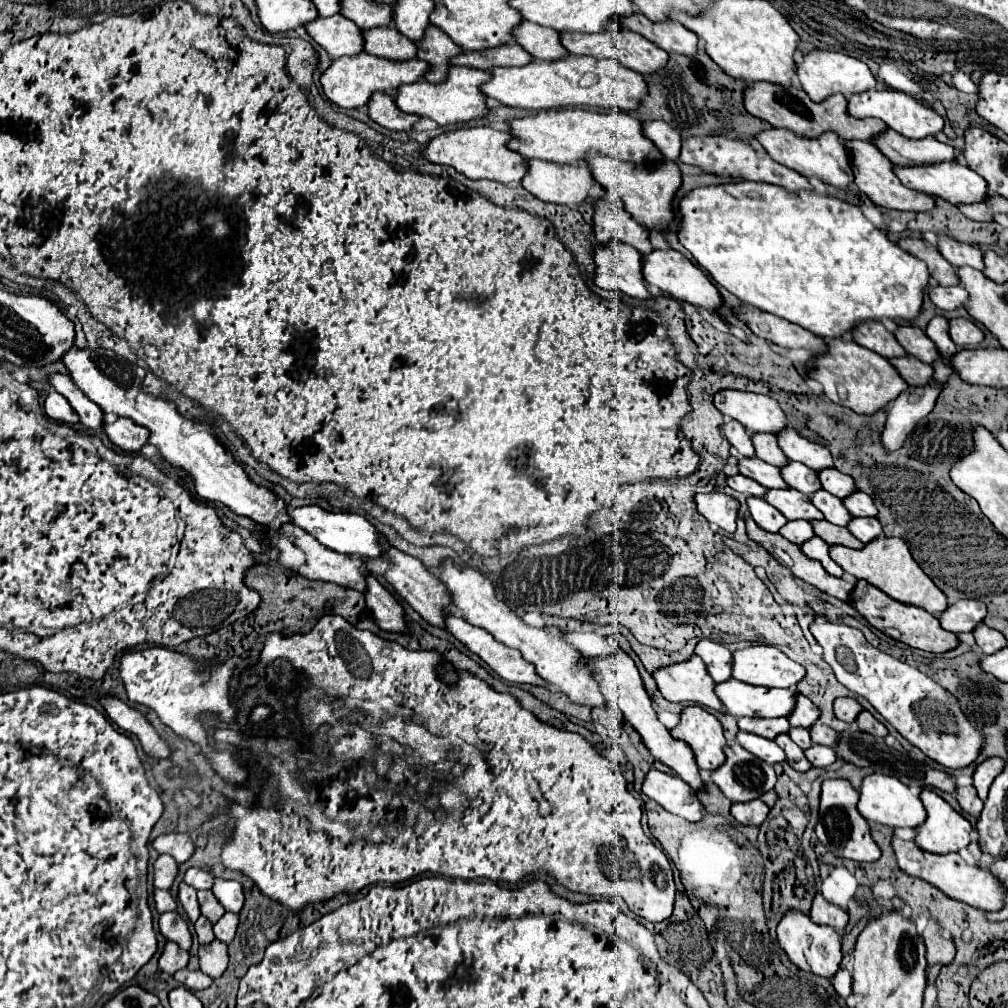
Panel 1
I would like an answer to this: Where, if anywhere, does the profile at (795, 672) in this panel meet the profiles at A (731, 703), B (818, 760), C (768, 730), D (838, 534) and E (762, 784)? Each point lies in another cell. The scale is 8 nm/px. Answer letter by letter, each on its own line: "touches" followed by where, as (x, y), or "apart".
A: touches (760, 685)
B: apart
C: apart
D: apart
E: apart

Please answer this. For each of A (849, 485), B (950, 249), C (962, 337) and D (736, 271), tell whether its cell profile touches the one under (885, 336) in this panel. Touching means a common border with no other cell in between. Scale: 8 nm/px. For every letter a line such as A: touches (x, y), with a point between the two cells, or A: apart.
A: apart
B: apart
C: apart
D: touches (864, 321)

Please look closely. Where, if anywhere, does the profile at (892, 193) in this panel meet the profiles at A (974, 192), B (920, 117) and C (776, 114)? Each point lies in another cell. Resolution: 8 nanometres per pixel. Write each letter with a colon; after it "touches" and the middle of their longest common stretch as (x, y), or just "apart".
A: touches (907, 186)
B: apart
C: touches (858, 139)

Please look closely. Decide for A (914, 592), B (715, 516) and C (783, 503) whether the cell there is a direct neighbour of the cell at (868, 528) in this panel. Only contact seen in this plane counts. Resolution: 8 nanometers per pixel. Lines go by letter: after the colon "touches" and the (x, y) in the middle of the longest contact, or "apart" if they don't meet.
A: touches (874, 539)
B: apart
C: apart

